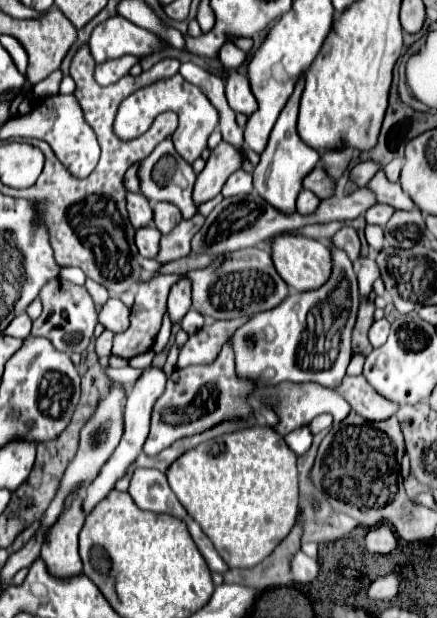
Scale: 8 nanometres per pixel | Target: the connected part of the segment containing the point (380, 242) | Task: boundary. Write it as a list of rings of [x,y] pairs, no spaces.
[[[368,225],[368,227],[366,227],[366,241],[368,241],[368,245],[370,245],[376,253],[380,253],[382,247],[384,247],[384,231],[382,231],[382,227],[378,227],[378,225]]]

